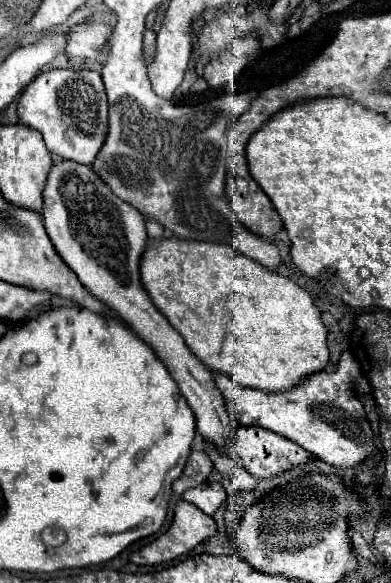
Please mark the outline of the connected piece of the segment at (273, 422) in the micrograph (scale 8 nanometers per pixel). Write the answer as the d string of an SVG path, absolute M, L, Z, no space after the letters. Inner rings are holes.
M344 352L338 362L338 372L316 372L302 378L300 384L288 392L264 392L256 388L244 388L230 376L218 370L210 370L218 390L226 398L228 414L240 426L260 426L264 430L286 436L294 444L302 446L312 456L334 464L338 468L356 466L368 456L374 456L374 432L368 428L368 420L356 394L356 380L362 374L358 360Z

